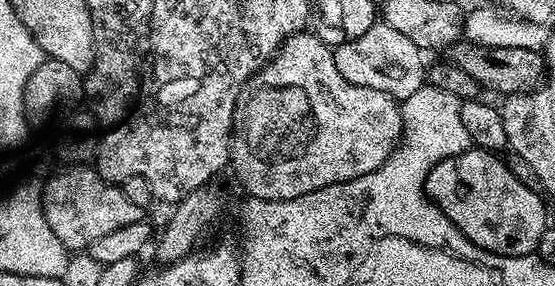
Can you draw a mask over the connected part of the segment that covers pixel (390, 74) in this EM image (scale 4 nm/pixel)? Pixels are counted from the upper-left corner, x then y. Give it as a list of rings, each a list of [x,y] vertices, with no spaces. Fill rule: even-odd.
[[[379,20],[363,36],[350,42],[341,42],[332,47],[335,68],[343,80],[351,80],[351,84],[378,90],[389,94],[392,98],[404,100],[427,82],[427,62],[424,62],[423,51],[416,46],[403,32],[391,28],[383,20]]]

